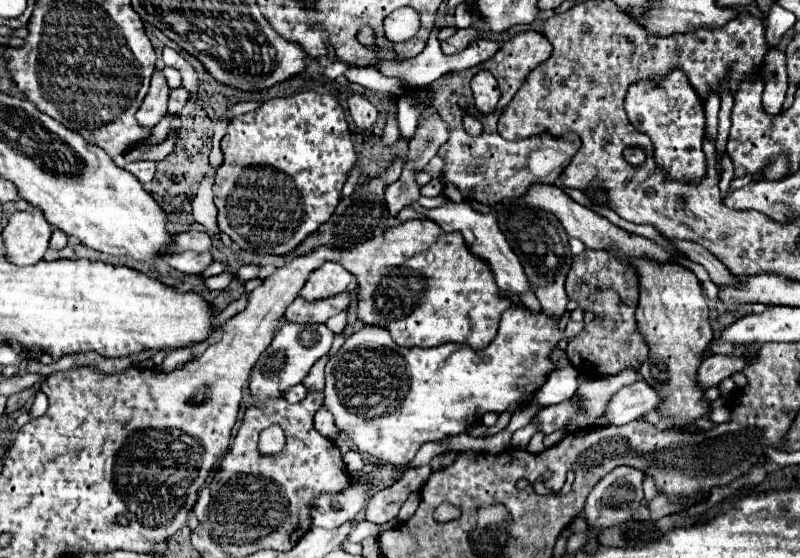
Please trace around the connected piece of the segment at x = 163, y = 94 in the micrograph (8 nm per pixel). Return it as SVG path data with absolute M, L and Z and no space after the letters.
M155 71L151 79L151 89L141 109L137 111L137 121L143 127L155 127L161 121L161 117L167 113L167 97L169 97L167 79L161 71Z

